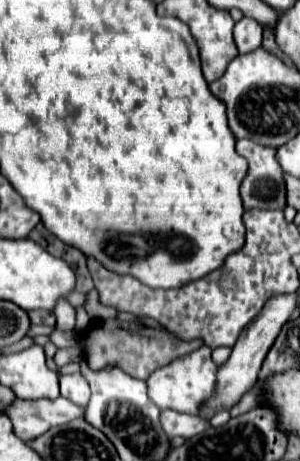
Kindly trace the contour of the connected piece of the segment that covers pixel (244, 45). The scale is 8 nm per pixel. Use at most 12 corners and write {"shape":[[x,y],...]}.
{"shape":[[243,16],[233,28],[239,54],[259,48],[263,26]]}

